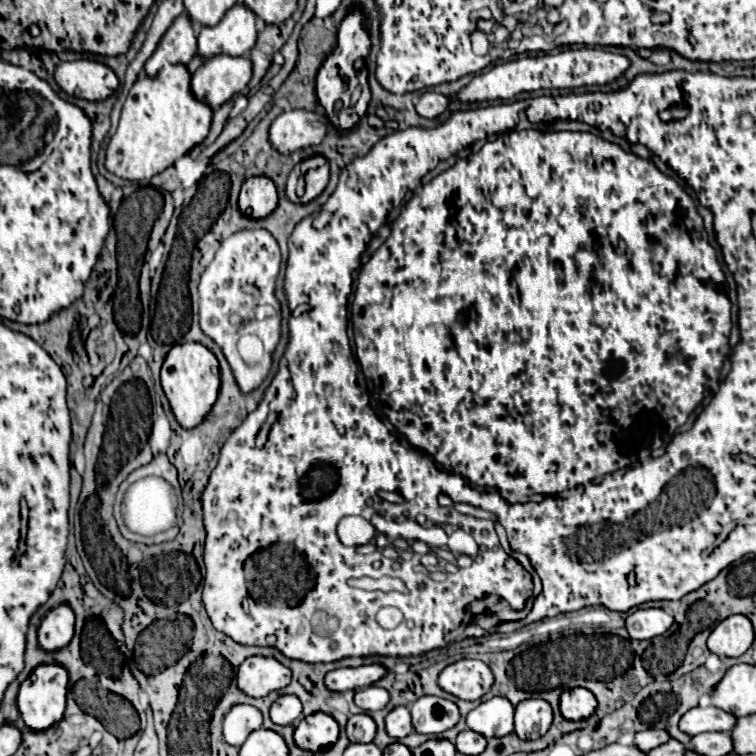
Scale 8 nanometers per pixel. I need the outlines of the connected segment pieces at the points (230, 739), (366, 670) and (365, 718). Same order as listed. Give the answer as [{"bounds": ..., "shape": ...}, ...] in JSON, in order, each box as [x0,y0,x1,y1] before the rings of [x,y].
[{"bounds":[224,704,262,746],"shape":[[[236,704],[224,716],[224,738],[232,746],[242,746],[250,732],[262,728],[262,712],[250,704]]]},{"bounds":[326,664,386,692],"shape":[[[368,664],[358,668],[336,668],[326,674],[326,686],[334,692],[360,690],[360,688],[372,686],[384,674],[386,674],[386,668],[382,664]]]},{"bounds":[346,714,376,742],"shape":[[[354,714],[348,718],[346,734],[350,742],[372,742],[376,736],[376,722],[368,714]]]}]

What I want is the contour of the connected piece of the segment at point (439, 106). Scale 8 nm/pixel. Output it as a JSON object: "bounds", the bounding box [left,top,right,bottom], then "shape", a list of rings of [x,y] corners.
{"bounds":[416,92,448,118],"shape":[[[424,92],[416,102],[416,112],[426,118],[436,118],[448,108],[448,98],[436,92]]]}

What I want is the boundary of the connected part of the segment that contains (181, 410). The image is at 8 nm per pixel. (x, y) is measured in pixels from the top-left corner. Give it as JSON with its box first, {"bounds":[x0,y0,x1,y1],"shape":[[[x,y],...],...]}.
{"bounds":[162,342,220,428],"shape":[[[186,342],[186,344],[174,346],[162,364],[162,388],[180,426],[184,428],[198,426],[210,412],[220,390],[218,360],[214,352],[210,352],[200,342]]]}

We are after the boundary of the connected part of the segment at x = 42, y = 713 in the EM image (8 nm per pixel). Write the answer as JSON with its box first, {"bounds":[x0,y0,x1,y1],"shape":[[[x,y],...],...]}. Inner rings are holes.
{"bounds":[18,664,68,730],"shape":[[[56,664],[36,666],[36,670],[32,670],[32,674],[22,682],[18,690],[18,708],[26,726],[32,730],[46,730],[60,722],[66,708],[66,694],[68,694],[68,672],[64,670],[64,666]]]}

